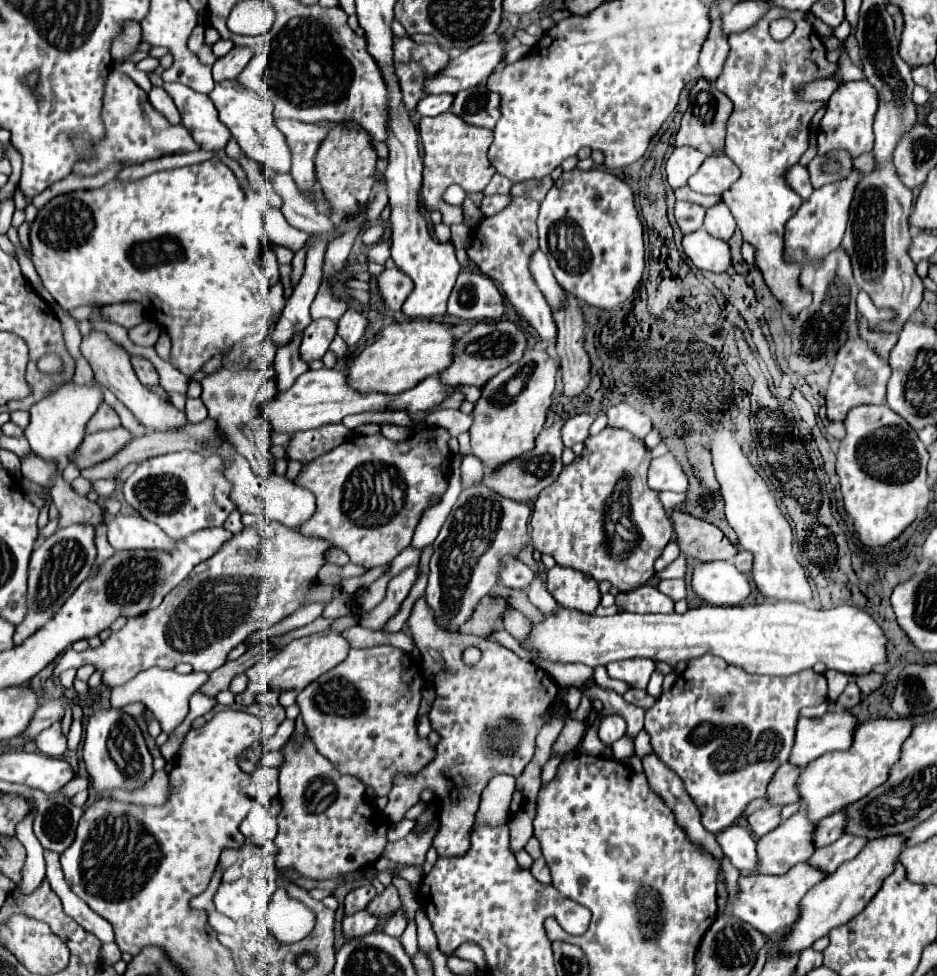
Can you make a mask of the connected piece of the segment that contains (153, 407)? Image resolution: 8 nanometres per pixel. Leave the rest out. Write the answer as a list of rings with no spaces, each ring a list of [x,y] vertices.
[[[92,329],[86,337],[82,337],[80,351],[82,351],[84,359],[90,363],[96,381],[102,383],[106,389],[110,389],[148,427],[148,431],[166,431],[166,429],[186,425],[186,415],[182,411],[178,411],[172,403],[166,403],[164,399],[160,399],[156,393],[148,391],[138,381],[138,377],[136,377],[136,373],[132,369],[128,351],[122,345],[118,345],[116,341],[112,341],[104,331]]]

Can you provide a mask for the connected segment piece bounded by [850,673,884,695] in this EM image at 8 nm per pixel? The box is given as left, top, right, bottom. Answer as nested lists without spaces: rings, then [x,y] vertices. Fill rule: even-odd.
[[[868,673],[866,677],[850,677],[850,679],[854,679],[854,683],[860,687],[864,695],[870,695],[874,689],[878,689],[884,683],[884,677],[878,673]]]

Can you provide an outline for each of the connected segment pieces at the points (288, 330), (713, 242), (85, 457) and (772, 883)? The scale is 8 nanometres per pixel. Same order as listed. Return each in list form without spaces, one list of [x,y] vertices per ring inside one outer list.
[[[310,235],[308,251],[306,251],[306,269],[300,283],[294,287],[292,295],[288,297],[286,309],[276,325],[272,339],[282,347],[286,345],[294,333],[300,333],[310,323],[310,305],[316,297],[320,277],[322,277],[322,263],[324,263],[326,243],[316,235]]]
[[[704,229],[684,235],[682,245],[688,259],[702,271],[724,273],[732,265],[728,243],[718,241],[716,237],[710,237]]]
[[[124,427],[112,431],[98,431],[94,435],[88,435],[86,441],[82,441],[82,449],[74,453],[74,461],[70,463],[74,463],[78,469],[98,465],[112,457],[116,451],[120,451],[130,439],[132,435]]]
[[[808,863],[794,865],[786,875],[774,877],[774,875],[754,875],[754,877],[740,877],[738,879],[738,895],[730,905],[730,915],[750,923],[764,935],[776,935],[780,929],[794,923],[794,917],[798,917],[798,905],[802,897],[826,875],[818,869],[812,869]]]

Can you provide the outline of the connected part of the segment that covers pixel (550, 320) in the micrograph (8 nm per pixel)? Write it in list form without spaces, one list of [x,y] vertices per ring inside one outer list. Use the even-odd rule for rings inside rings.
[[[514,197],[512,203],[502,213],[485,217],[480,222],[477,233],[472,235],[472,245],[468,247],[468,257],[470,257],[470,261],[474,261],[478,265],[478,269],[484,275],[488,275],[492,281],[500,283],[508,301],[536,329],[540,339],[550,341],[550,345],[556,345],[558,329],[556,329],[554,317],[552,317],[550,309],[546,307],[546,301],[528,271],[530,253],[538,247],[536,219],[538,219],[538,201],[528,199],[528,197]]]

